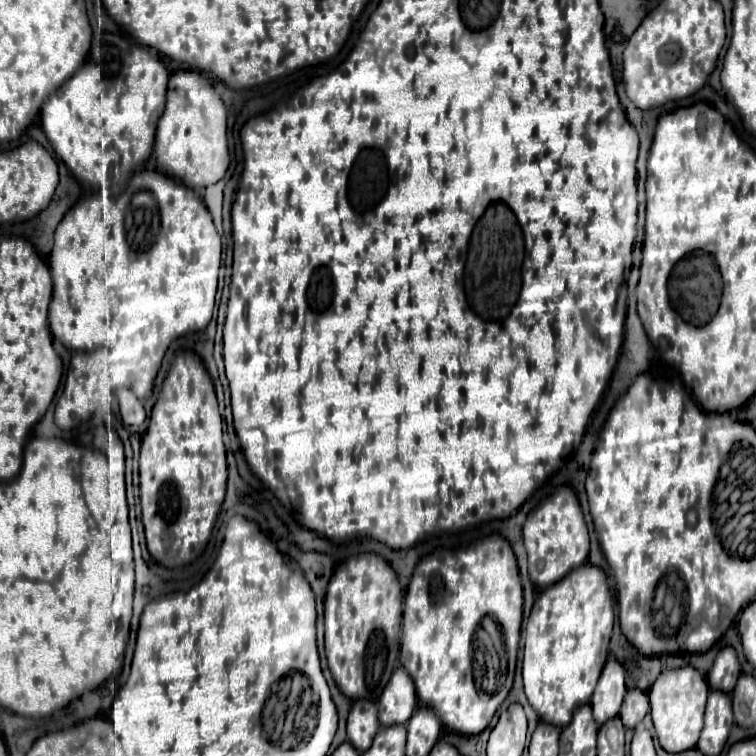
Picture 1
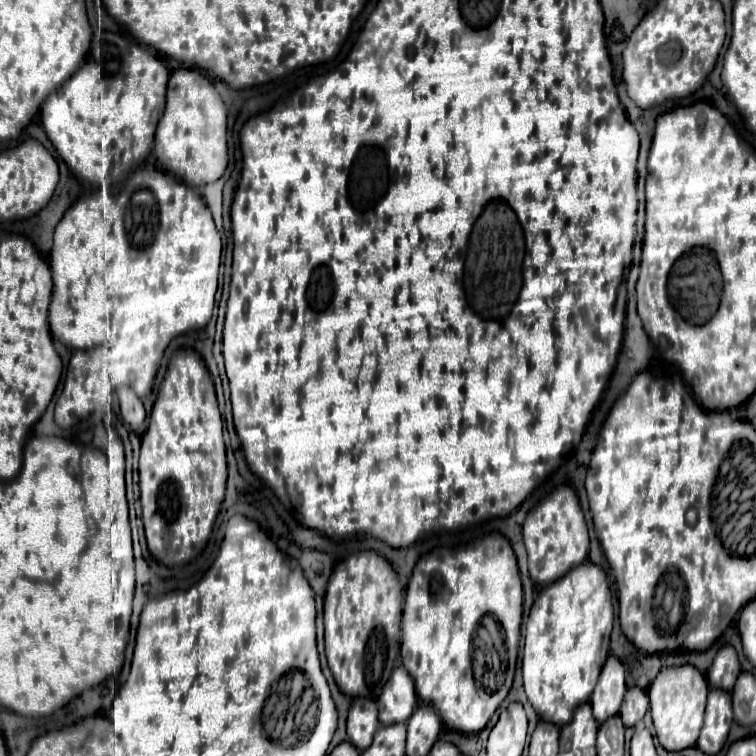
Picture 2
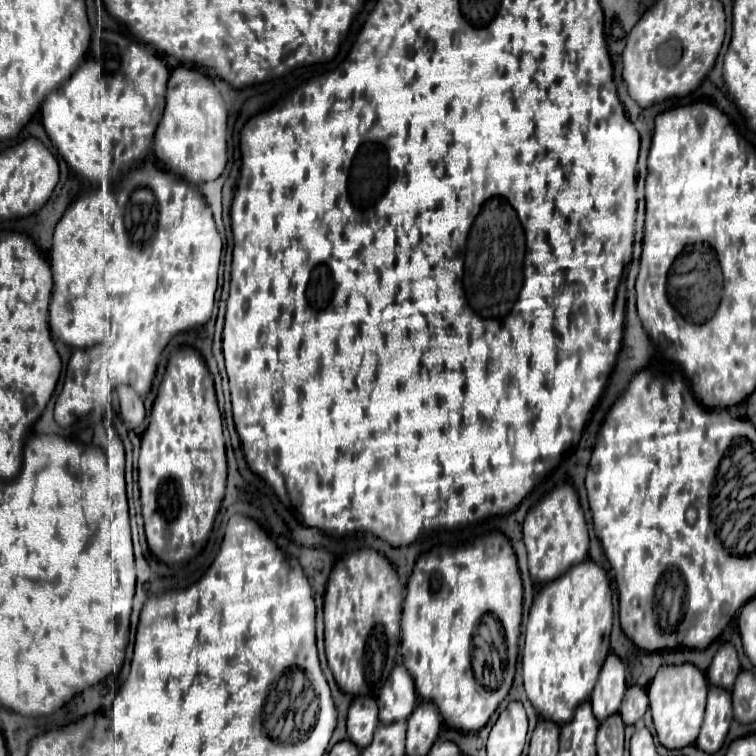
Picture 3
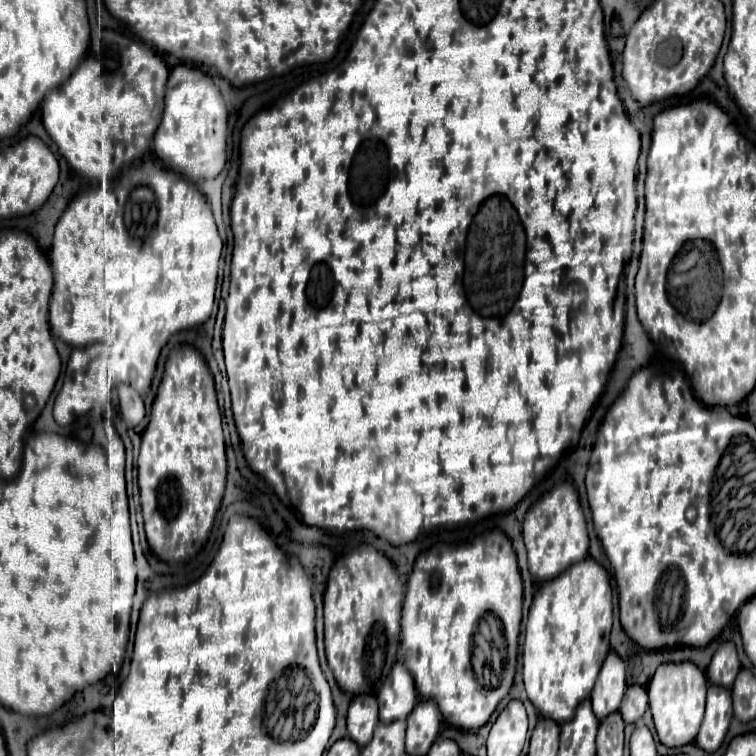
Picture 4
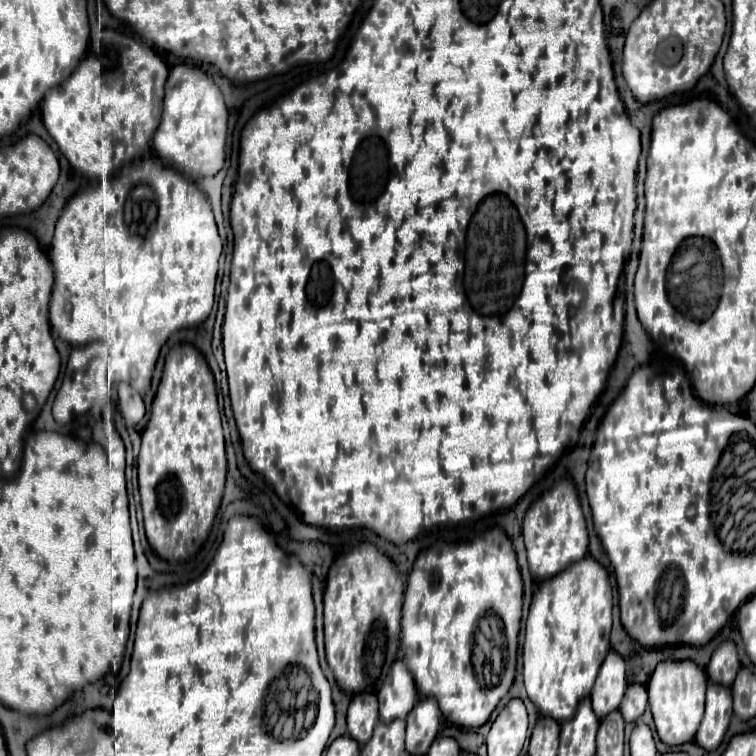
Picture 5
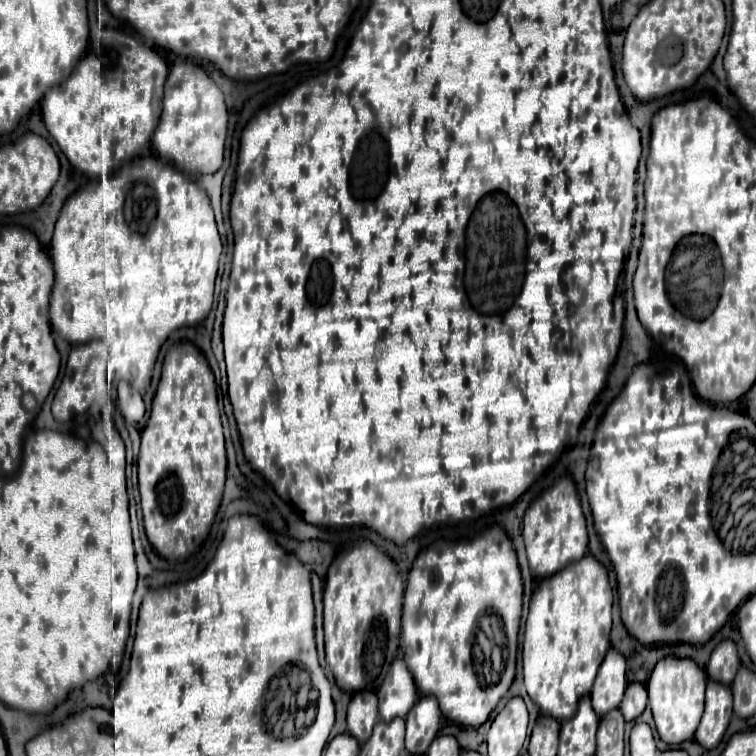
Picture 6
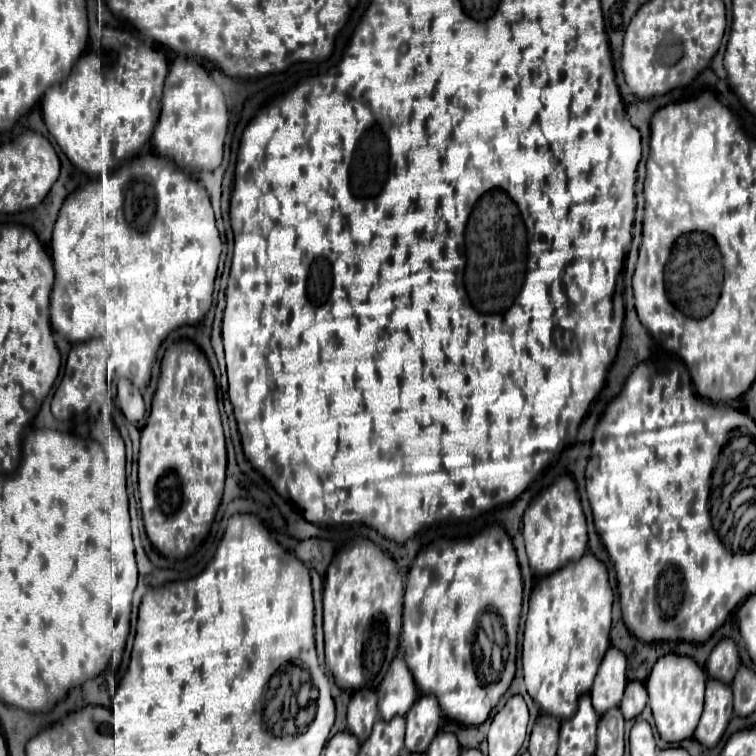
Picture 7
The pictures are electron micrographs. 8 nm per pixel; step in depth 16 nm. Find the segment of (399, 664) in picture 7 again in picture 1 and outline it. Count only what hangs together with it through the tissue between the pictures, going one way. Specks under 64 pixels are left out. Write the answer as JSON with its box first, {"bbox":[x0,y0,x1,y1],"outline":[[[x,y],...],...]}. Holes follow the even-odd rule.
{"bbox":[378,668,418,726],"outline":[[[396,668],[390,682],[382,690],[378,698],[378,710],[380,710],[380,724],[392,726],[392,724],[406,724],[412,716],[412,712],[418,706],[418,696],[412,684],[412,678],[404,668]]]}

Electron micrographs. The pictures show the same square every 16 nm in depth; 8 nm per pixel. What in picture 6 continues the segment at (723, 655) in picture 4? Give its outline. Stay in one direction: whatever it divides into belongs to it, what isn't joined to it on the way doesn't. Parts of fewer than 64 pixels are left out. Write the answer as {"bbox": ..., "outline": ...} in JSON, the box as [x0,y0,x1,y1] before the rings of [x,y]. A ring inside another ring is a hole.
{"bbox":[706,640,740,686],"outline":[[[722,640],[714,648],[714,652],[712,652],[712,656],[710,656],[708,664],[706,664],[708,678],[730,686],[736,672],[738,672],[738,668],[740,668],[740,660],[738,660],[736,644],[732,640]]]}

